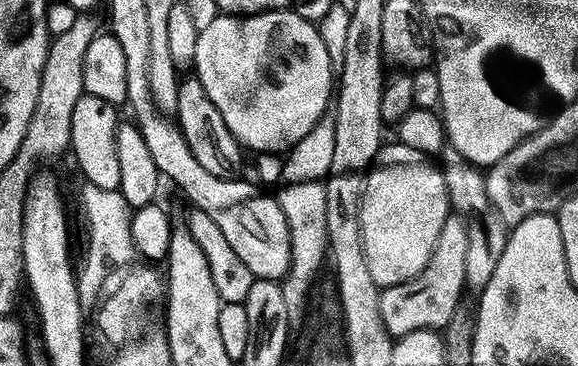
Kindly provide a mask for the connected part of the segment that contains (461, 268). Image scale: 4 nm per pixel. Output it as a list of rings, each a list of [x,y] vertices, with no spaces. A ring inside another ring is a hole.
[[[450,213],[442,225],[442,233],[438,233],[438,241],[430,261],[410,281],[402,281],[398,285],[383,288],[380,293],[382,309],[382,325],[394,337],[414,333],[418,329],[440,331],[454,317],[454,313],[462,306],[460,294],[466,288],[466,225],[465,216]]]

